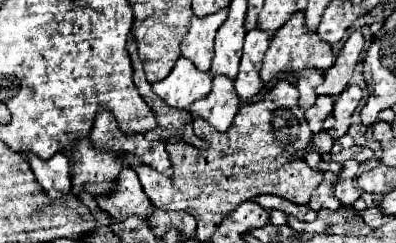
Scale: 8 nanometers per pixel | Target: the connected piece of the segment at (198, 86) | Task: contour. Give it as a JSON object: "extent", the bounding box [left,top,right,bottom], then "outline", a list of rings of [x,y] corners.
{"extent":[153,57,211,111],"outline":[[[179,57],[167,79],[153,83],[153,91],[169,107],[187,111],[191,103],[211,93],[211,75],[199,71],[189,59]]]}

